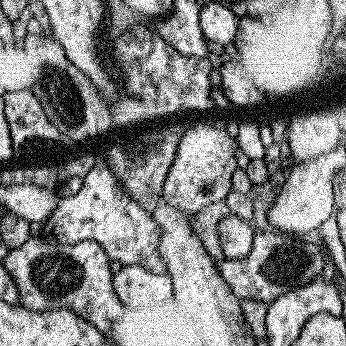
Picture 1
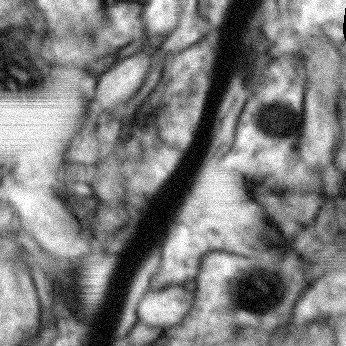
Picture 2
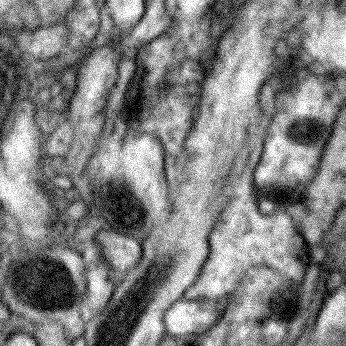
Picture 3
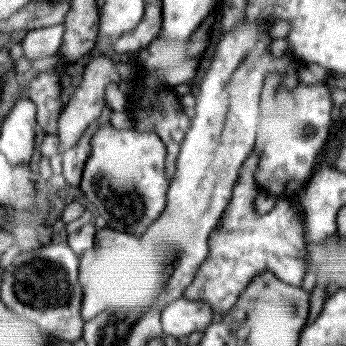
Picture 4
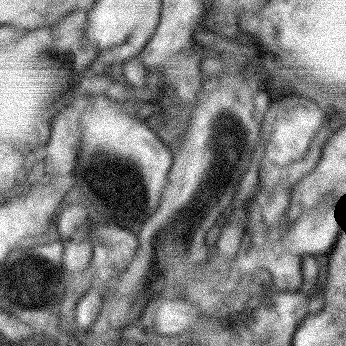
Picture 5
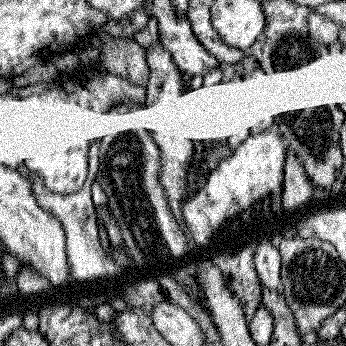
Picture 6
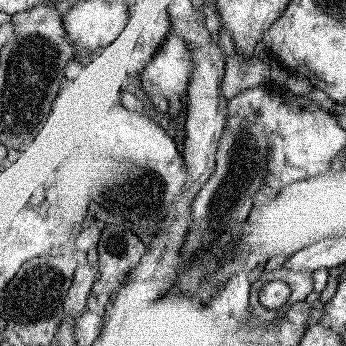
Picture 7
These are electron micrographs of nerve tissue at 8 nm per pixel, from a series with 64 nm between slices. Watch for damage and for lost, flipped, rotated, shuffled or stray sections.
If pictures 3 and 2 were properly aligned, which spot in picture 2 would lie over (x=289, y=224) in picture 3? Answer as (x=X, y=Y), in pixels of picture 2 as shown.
(x=259, y=213)

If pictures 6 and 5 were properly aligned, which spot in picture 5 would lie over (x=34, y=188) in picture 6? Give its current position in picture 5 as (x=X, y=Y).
(x=318, y=152)

